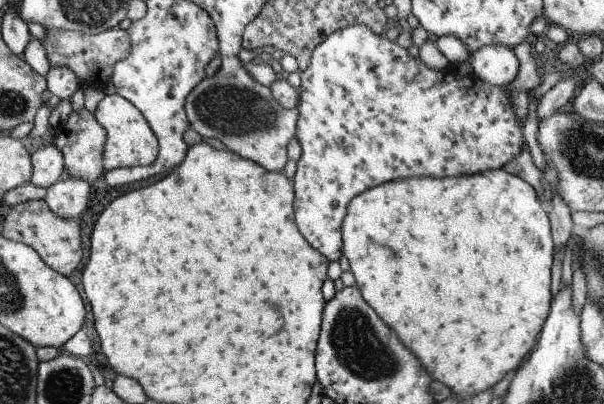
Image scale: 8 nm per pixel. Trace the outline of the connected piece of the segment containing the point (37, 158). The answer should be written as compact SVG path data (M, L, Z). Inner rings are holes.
M44 144L29 154L31 161L31 176L29 185L39 188L49 188L56 183L64 169L60 150L52 144Z

